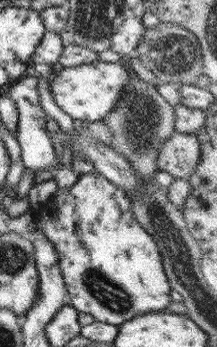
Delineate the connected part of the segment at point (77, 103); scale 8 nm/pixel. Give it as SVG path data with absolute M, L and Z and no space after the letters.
M124 59L116 62L98 60L73 67L56 68L49 83L49 91L54 103L72 120L88 123L102 122L106 115L114 109L116 101L120 99L129 82L129 74L122 61Z

